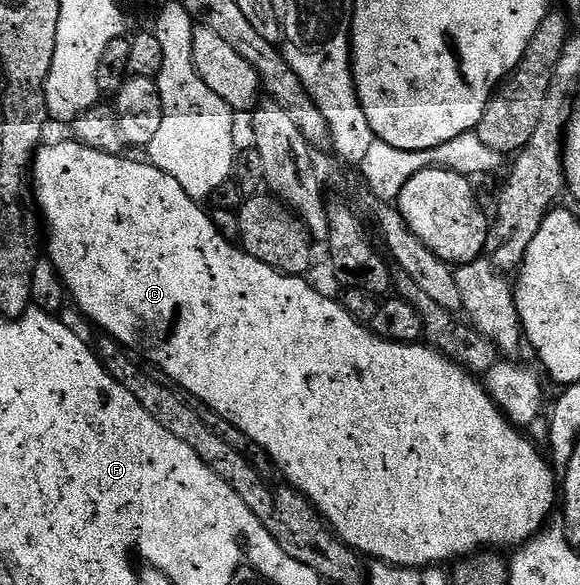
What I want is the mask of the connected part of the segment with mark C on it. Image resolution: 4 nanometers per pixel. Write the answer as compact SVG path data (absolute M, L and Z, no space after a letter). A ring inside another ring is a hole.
M68 139L69 141L57 141L54 145L50 143L42 144L37 151L37 156L33 159L33 172L31 174L31 184L35 194L35 200L39 206L40 216L43 218L44 224L47 226L47 257L53 262L53 266L57 269L57 273L61 276L61 281L65 284L68 296L104 331L108 336L112 337L118 345L126 350L132 351L134 354L142 353L149 361L154 361L163 372L164 376L178 390L184 391L190 398L198 397L204 408L215 411L219 415L223 415L223 419L227 419L231 423L235 423L235 427L239 427L239 431L243 431L243 435L247 435L252 439L254 446L260 449L266 458L277 464L277 469L286 477L288 484L296 489L298 493L302 493L306 499L310 501L318 513L324 517L326 524L336 533L337 537L344 545L354 549L359 555L364 555L366 558L372 559L377 563L386 565L399 565L403 569L424 569L426 567L437 567L442 563L440 561L449 561L448 563L456 562L458 559L464 559L478 551L505 551L508 545L512 547L520 547L526 541L532 539L535 534L540 533L546 528L547 522L550 520L549 512L559 501L559 481L555 476L555 470L545 457L540 453L538 442L536 440L524 437L522 430L518 426L509 422L509 418L501 412L501 408L491 399L491 395L485 390L484 384L474 374L466 373L460 365L456 365L450 357L445 357L439 350L430 347L425 343L408 345L407 343L395 343L377 336L372 328L366 327L362 322L356 321L346 309L341 306L340 300L329 297L324 297L319 290L313 285L308 285L305 282L306 278L301 275L286 275L275 271L271 267L267 267L267 263L259 263L259 259L255 259L251 254L246 253L244 249L238 247L234 242L223 239L223 235L219 235L219 231L215 227L212 216L208 212L204 213L200 209L198 202L187 195L187 191L183 191L183 187L179 187L179 183L175 183L175 179L171 179L171 175L167 175L159 167L155 167L148 160L132 161L126 155L118 155L116 153L104 153L103 151L95 151L91 147L82 145L76 139Z

